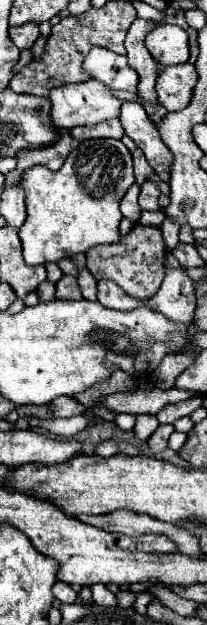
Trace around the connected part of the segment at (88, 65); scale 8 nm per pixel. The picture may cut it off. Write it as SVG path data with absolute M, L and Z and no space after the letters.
M96 46L88 52L82 68L90 78L102 82L104 86L108 86L112 90L116 88L116 90L136 92L138 74L128 66L126 56L118 56L110 50Z

